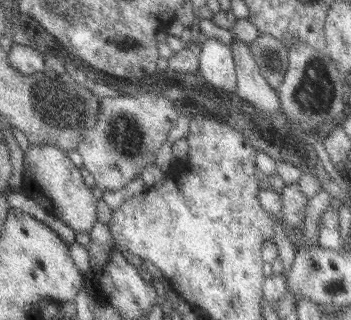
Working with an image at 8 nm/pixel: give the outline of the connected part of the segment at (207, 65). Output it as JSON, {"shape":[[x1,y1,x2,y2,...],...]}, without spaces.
{"shape":[[207,39,196,47,198,71,211,87,231,93,236,88,236,75,230,48,216,39]]}

